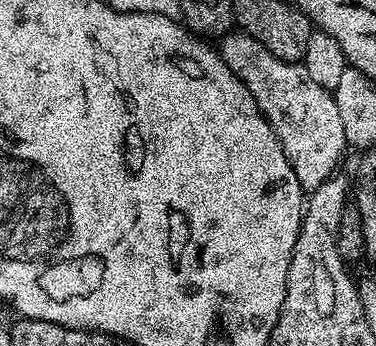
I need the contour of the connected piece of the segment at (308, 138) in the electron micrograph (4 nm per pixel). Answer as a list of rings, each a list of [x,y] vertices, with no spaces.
[[[239,29],[225,34],[219,43],[220,60],[250,89],[250,97],[254,97],[258,109],[274,129],[300,188],[305,193],[318,189],[322,181],[337,174],[336,166],[348,147],[335,94],[317,85],[300,63],[287,63],[274,57],[270,49],[258,45],[254,37]]]

